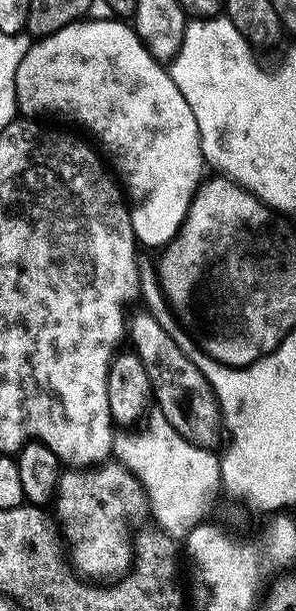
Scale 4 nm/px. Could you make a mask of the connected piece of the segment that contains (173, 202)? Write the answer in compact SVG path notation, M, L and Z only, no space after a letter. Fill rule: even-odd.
M108 18L93 19L90 25L94 26L82 25L86 24L66 26L59 33L50 34L46 39L31 45L28 56L24 56L22 61L22 69L16 76L21 113L26 116L49 114L52 118L63 118L66 122L79 122L91 134L89 137L97 143L101 153L110 154L109 165L116 171L124 187L125 197L129 199L135 239L143 247L154 246L157 242L171 242L184 225L184 212L189 211L192 196L200 190L200 147L196 116L190 114L188 100L184 100L180 92L175 90L173 81L168 80L167 67L151 58L133 33L127 30L126 34L122 27L125 25L112 24Z

